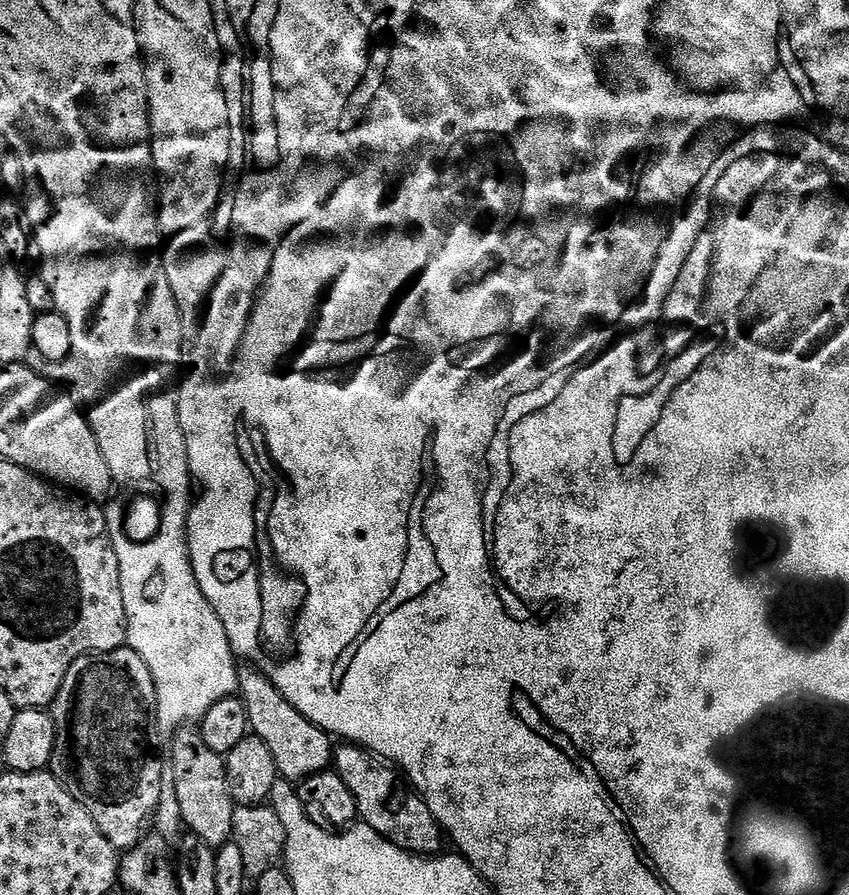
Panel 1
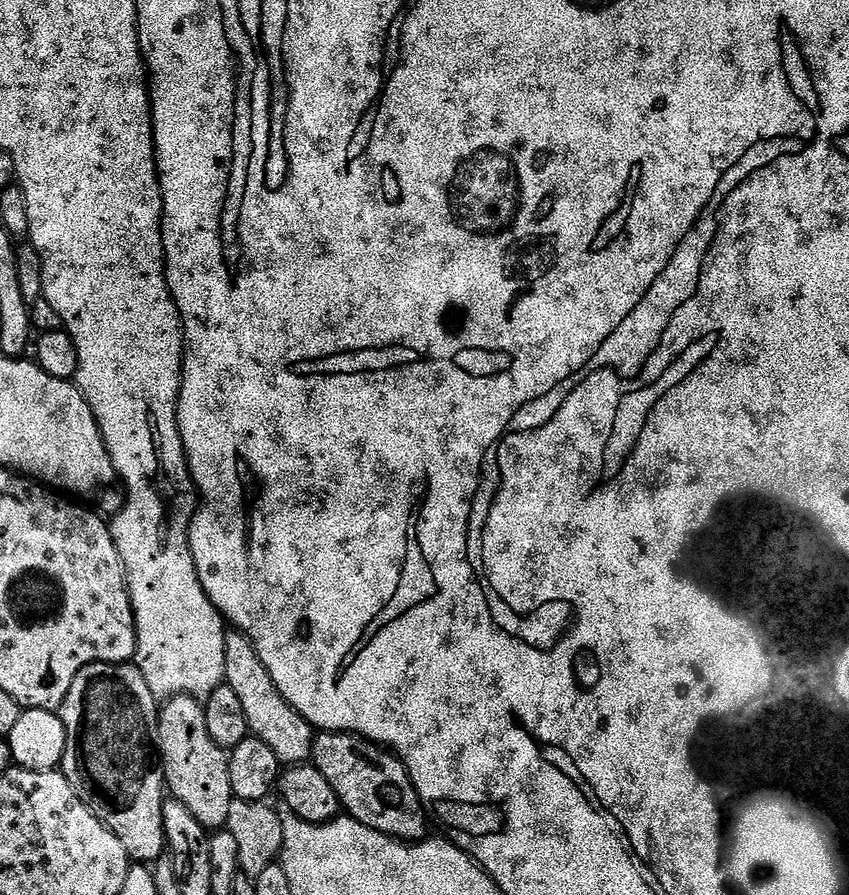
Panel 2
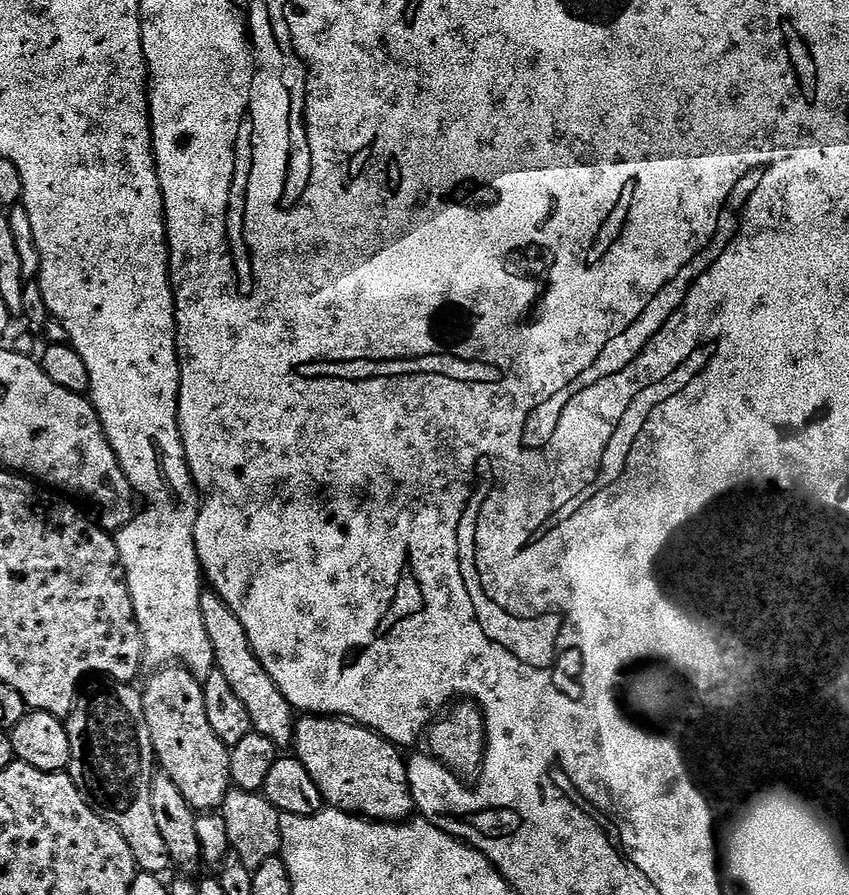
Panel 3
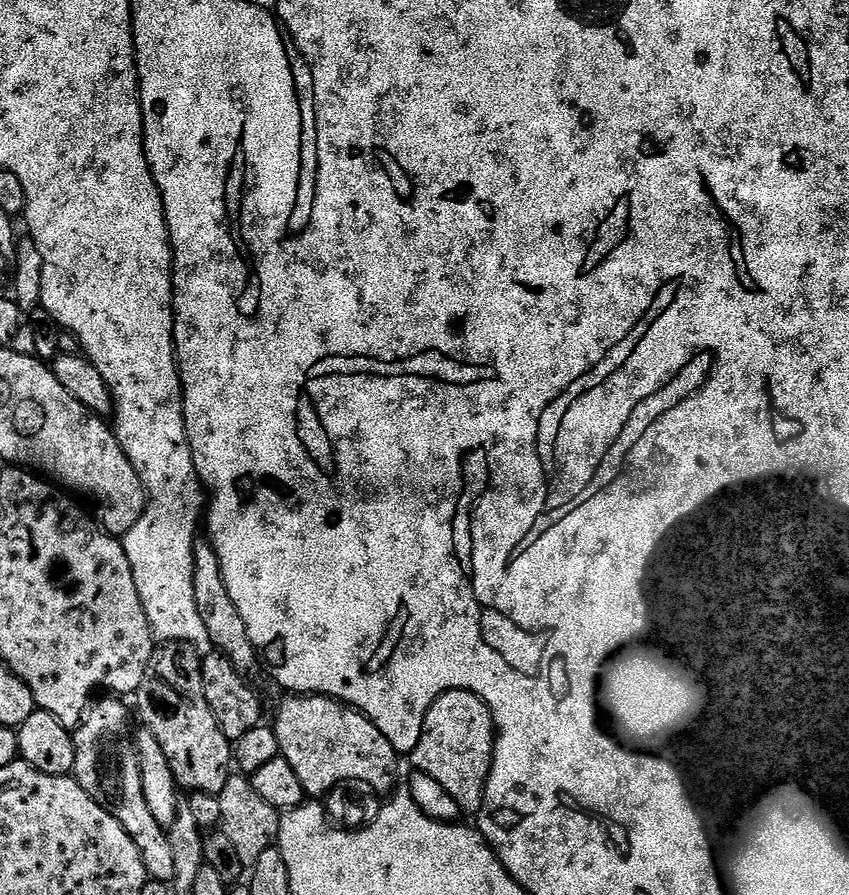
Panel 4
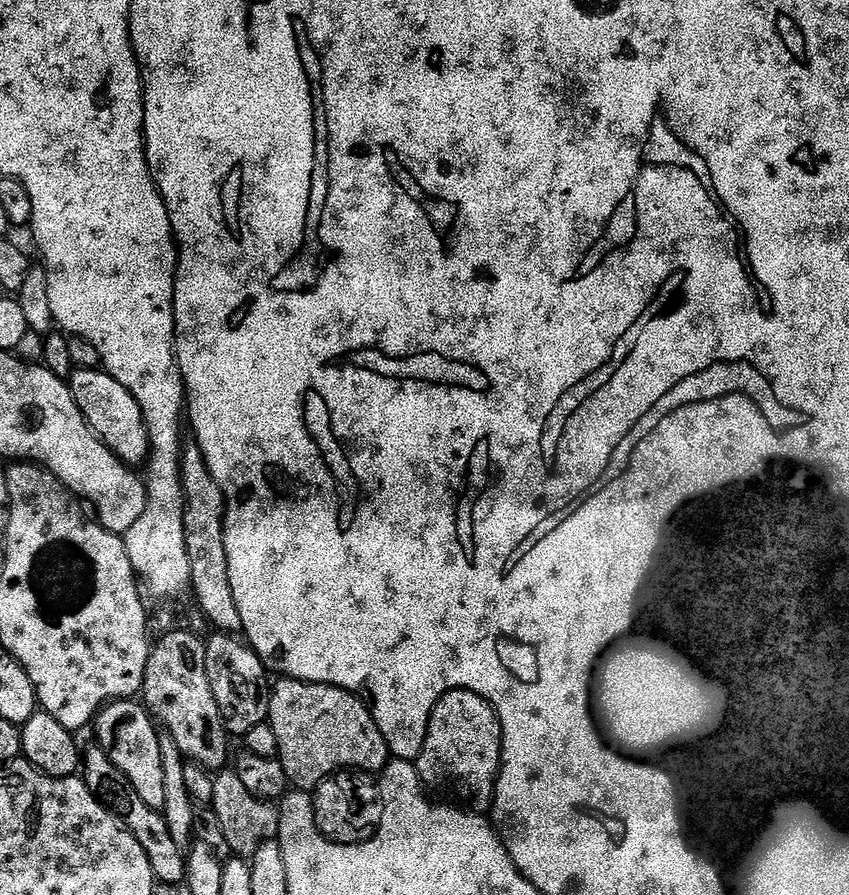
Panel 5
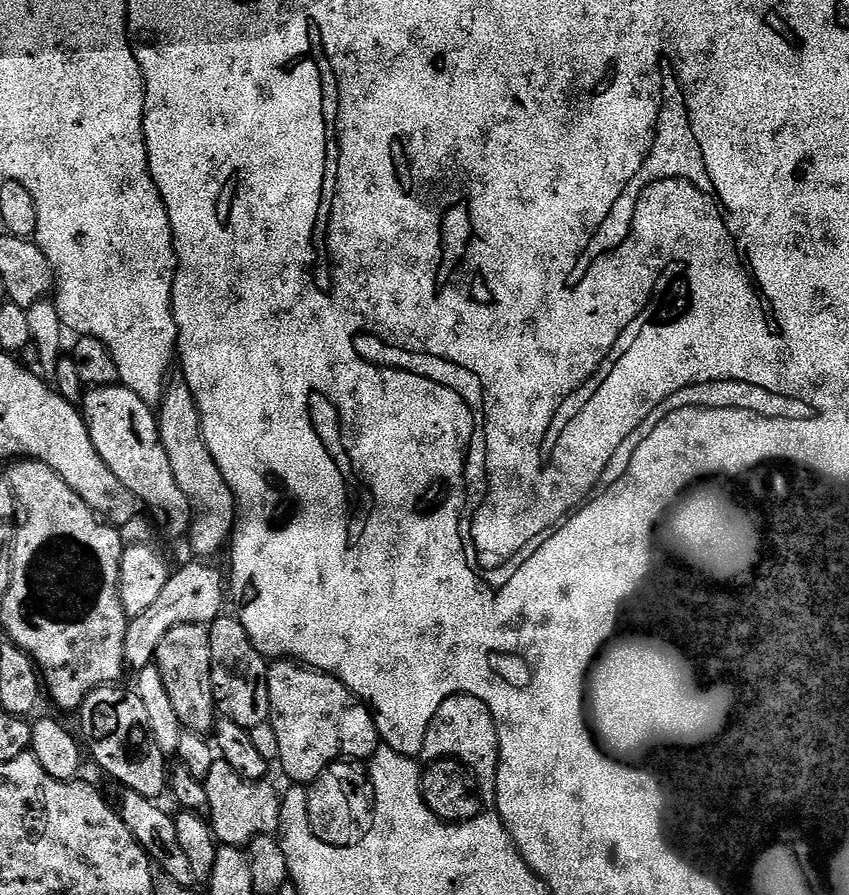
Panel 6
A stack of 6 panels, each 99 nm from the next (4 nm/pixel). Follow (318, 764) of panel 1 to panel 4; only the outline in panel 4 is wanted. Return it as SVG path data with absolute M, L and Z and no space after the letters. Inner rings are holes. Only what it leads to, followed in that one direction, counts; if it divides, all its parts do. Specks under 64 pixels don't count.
M197 543L194 554L194 603L198 606L198 614L202 618L202 626L206 636L212 639L211 647L223 656L230 658L238 671L252 674L258 665L256 648L250 642L246 622L242 622L242 614L238 614L238 606L230 598L230 590L226 590L226 582L222 578L222 562L218 562L218 554L211 543Z

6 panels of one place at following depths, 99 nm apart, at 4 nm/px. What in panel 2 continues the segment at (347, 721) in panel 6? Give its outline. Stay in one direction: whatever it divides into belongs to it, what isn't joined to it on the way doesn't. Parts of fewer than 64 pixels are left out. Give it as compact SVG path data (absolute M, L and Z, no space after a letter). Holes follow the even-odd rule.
M320 732L312 741L311 763L334 786L341 809L362 826L401 842L419 842L429 835L430 817L395 752L350 732Z

